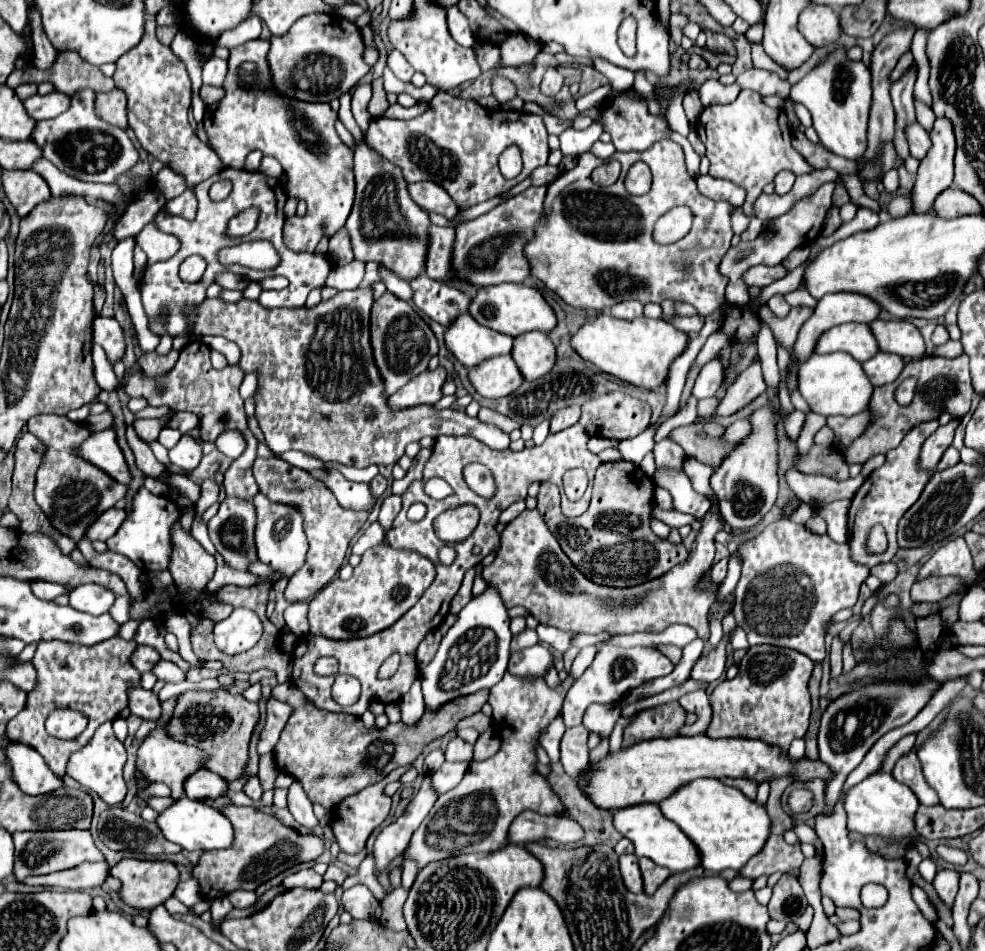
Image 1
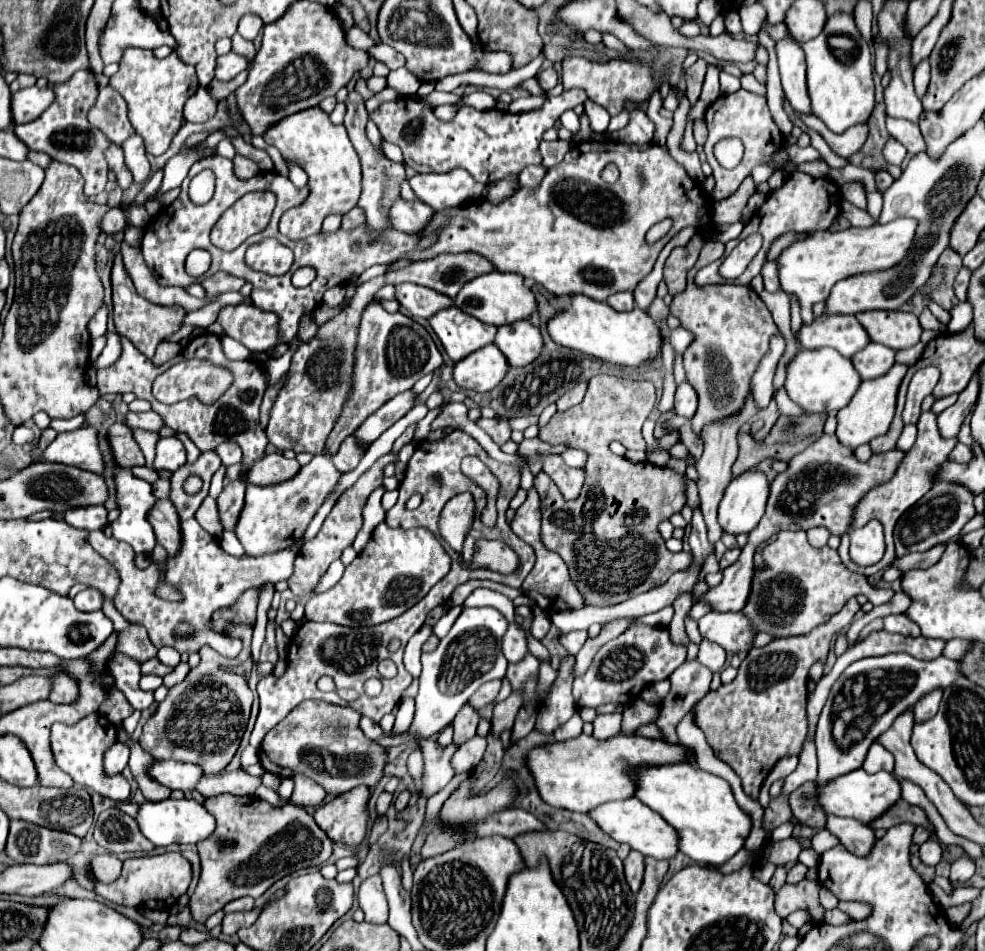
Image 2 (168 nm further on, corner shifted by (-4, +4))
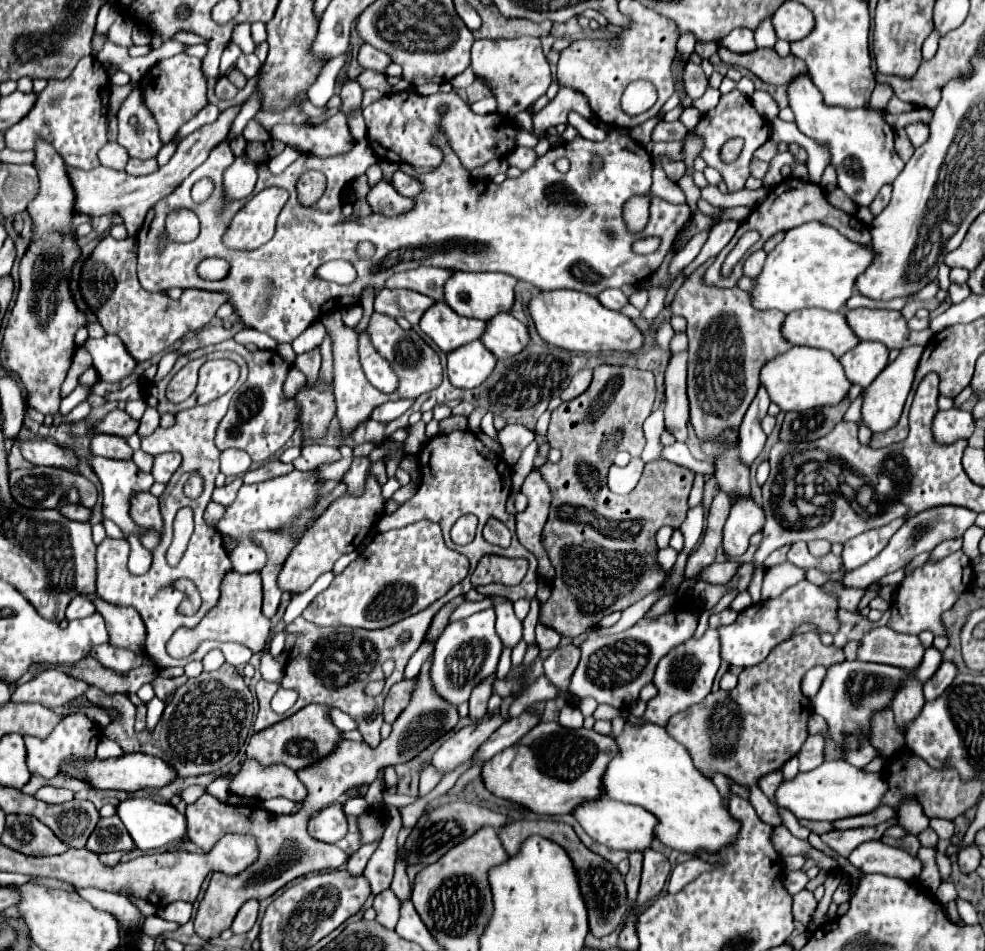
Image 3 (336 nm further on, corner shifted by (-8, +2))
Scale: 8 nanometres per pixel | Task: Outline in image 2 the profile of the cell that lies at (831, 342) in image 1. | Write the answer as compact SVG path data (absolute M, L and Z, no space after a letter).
M824 314L814 318L810 324L802 324L798 340L806 350L830 346L846 358L854 356L854 352L860 352L866 348L866 344L870 344L870 338L862 324L858 324L858 320L848 314Z

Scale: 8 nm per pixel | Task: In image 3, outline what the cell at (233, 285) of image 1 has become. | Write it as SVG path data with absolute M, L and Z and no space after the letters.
M112 236L102 238L94 254L86 260L82 268L80 288L90 310L96 312L100 324L108 334L122 338L128 352L138 360L150 360L162 350L168 350L178 340L204 328L218 312L218 308L228 300L226 292L208 292L188 288L178 300L166 294L154 294L140 286L136 276L136 240L114 240Z

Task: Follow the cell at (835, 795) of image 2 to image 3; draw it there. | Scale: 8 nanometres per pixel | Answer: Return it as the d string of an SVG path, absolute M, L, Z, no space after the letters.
M828 760L810 772L800 772L790 782L782 782L776 790L776 802L782 808L788 808L796 818L836 822L874 812L878 806L882 806L886 790L888 786L882 774L866 774L862 768L850 766L846 760Z

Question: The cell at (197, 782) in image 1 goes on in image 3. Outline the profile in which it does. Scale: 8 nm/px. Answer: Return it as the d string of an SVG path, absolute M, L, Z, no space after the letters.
M124 754L118 760L90 760L88 764L78 764L78 766L62 766L62 770L70 772L76 778L88 780L92 784L92 788L96 790L126 790L126 792L136 792L136 790L148 790L148 788L162 788L166 784L172 784L178 774L174 774L174 770L170 770L170 766L166 766L166 762L162 762L160 758L154 758L150 754Z

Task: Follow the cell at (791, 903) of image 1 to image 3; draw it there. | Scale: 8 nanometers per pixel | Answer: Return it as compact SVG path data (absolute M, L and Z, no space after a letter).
M802 890L798 894L792 896L792 914L794 914L794 920L802 922L804 926L808 926L808 920L810 920L810 914L814 912L816 908L816 900L812 896L812 892L808 890Z

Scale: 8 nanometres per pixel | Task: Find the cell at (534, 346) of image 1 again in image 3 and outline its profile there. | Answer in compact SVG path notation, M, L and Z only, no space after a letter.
M498 314L488 322L486 332L482 334L482 344L498 360L506 360L520 354L530 344L528 326L516 320L512 314Z

